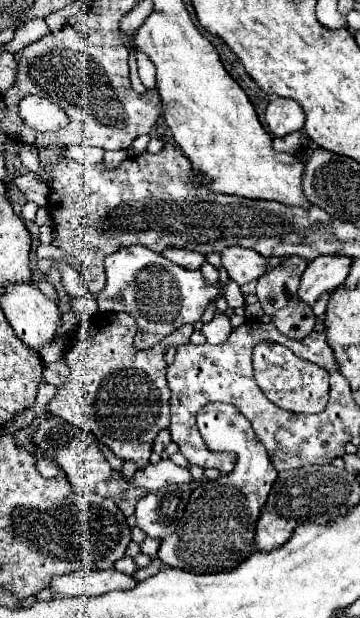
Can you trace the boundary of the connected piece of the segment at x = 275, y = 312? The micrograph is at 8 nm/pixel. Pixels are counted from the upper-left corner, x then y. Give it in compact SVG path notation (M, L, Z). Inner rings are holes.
M300 256L282 258L282 262L278 266L274 266L272 270L268 270L264 276L258 278L258 288L256 288L256 296L258 296L260 304L262 304L264 314L268 314L272 318L274 326L284 336L288 336L292 340L306 338L314 330L312 308L298 300L298 284L300 284L300 276L306 270L306 266L308 266L308 260L304 260Z

